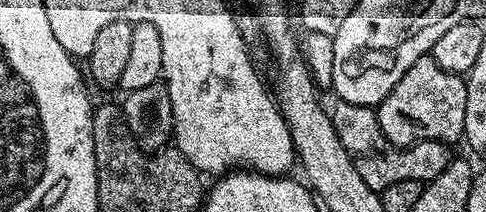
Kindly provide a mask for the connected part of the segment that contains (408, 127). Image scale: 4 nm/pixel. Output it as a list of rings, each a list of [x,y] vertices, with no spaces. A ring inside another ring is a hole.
[[[430,57],[413,61],[405,77],[393,85],[389,97],[385,97],[378,105],[381,133],[394,147],[411,147],[426,139],[454,144],[454,139],[464,138],[466,96],[464,76],[441,69],[441,65],[437,65],[437,61]]]

